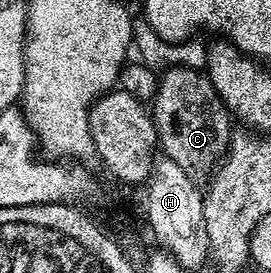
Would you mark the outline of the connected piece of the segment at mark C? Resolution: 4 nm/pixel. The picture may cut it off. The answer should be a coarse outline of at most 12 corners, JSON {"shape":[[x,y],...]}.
{"shape":[[201,69],[161,71],[152,117],[164,154],[209,175],[231,112]]}

